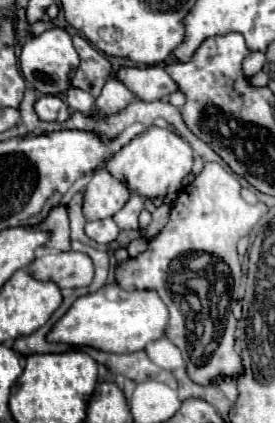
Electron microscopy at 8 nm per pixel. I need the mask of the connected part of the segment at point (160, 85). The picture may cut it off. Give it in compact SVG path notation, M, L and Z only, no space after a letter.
M159 64L147 68L121 66L117 70L117 80L123 82L139 100L145 102L167 98L171 92L177 90L177 84L173 84L169 74Z

